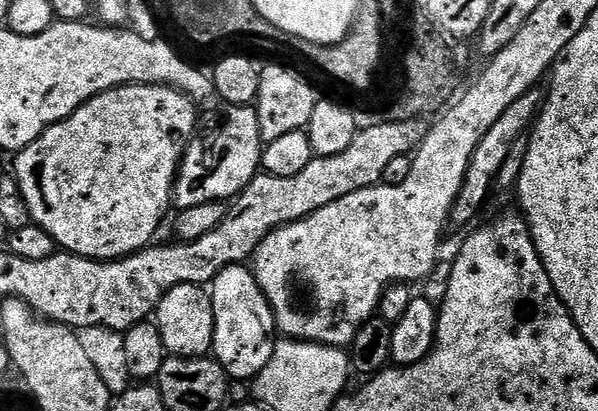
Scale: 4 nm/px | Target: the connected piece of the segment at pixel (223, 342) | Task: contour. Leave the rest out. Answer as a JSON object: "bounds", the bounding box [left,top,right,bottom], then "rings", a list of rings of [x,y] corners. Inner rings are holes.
{"bounds":[210,265,277,382],"rings":[[[231,265],[210,282],[212,306],[214,307],[214,339],[212,340],[212,353],[214,360],[227,371],[233,382],[251,382],[270,363],[270,355],[274,355],[274,347],[277,338],[272,333],[277,332],[276,320],[272,314],[270,303],[262,291],[262,287],[256,282],[256,274],[251,268],[244,265]]]}

